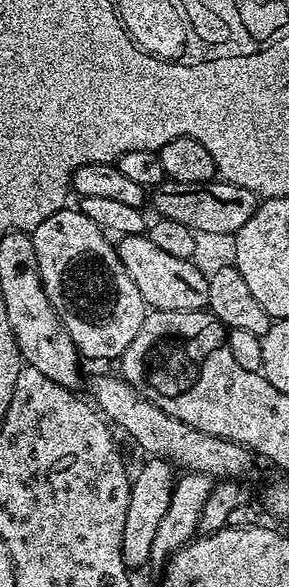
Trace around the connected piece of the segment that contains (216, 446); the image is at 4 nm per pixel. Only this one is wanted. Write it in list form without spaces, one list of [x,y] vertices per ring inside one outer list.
[[[120,375],[96,378],[92,401],[107,422],[114,427],[119,425],[146,455],[161,457],[179,470],[208,473],[214,479],[238,479],[250,465],[252,453],[245,445],[213,437],[199,429],[189,429],[183,421],[160,411],[160,407],[144,399]]]

